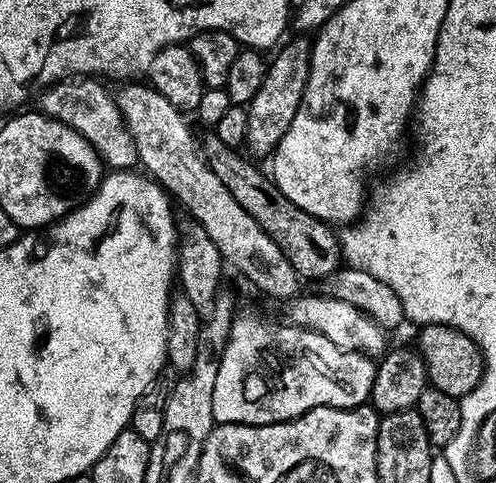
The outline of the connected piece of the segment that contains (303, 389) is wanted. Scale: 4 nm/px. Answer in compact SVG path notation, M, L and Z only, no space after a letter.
M236 313L231 338L221 356L217 380L213 385L212 416L216 423L264 426L300 418L305 412L318 406L348 410L354 406L362 406L370 399L376 363L368 355L342 350L337 348L337 344L333 344L333 340L325 340L325 336L317 332L283 322L270 322L259 314Z

